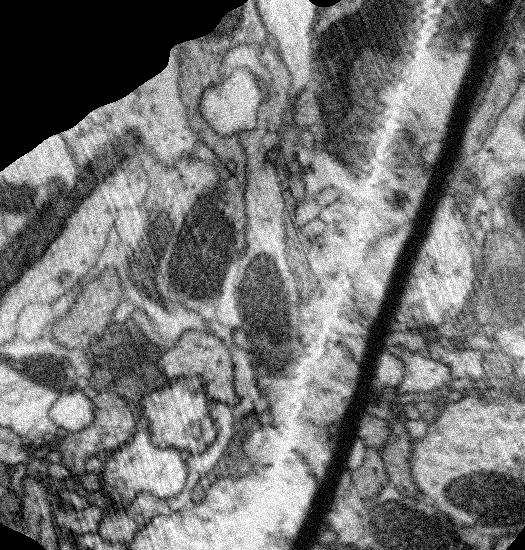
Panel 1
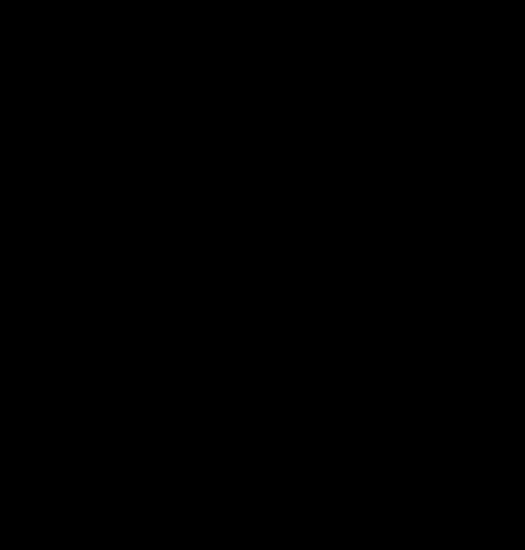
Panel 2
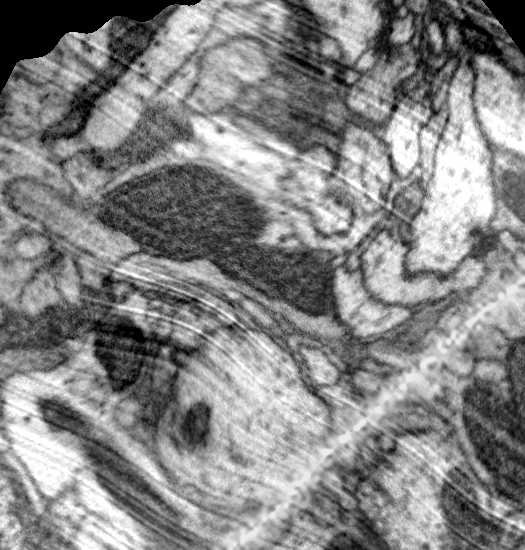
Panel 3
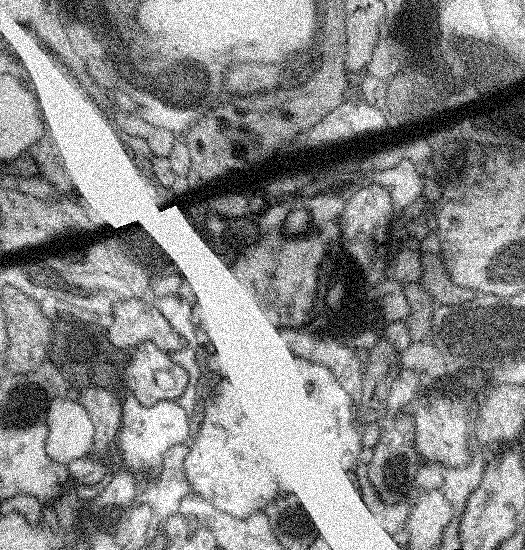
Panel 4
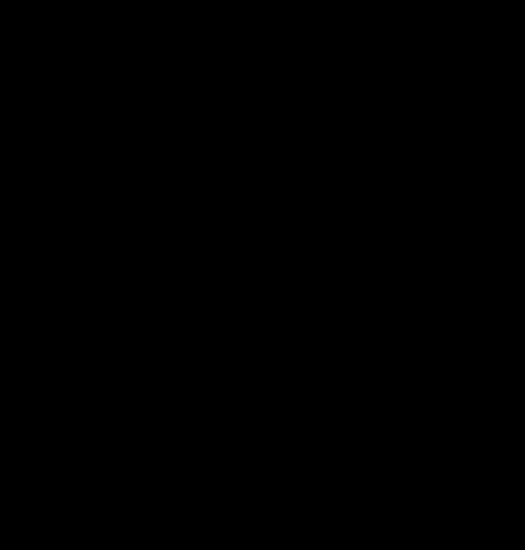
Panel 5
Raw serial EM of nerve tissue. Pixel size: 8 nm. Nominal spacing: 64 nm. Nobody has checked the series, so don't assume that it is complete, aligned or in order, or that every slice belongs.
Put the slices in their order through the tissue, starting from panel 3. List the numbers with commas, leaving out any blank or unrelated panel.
3, 1, 4

